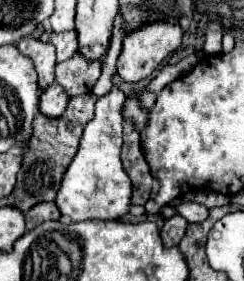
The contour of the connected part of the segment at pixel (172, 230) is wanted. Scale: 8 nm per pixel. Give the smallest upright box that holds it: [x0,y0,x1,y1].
[160,215,188,249]

